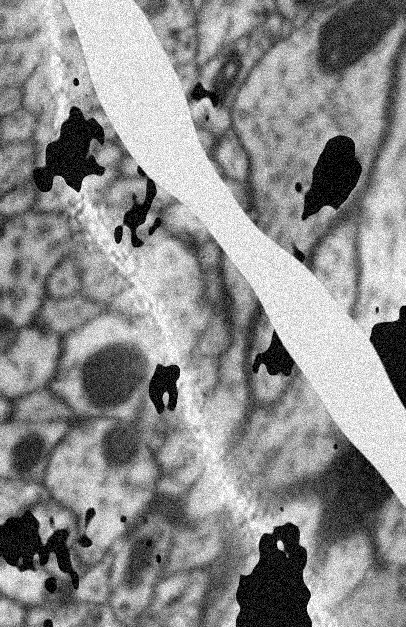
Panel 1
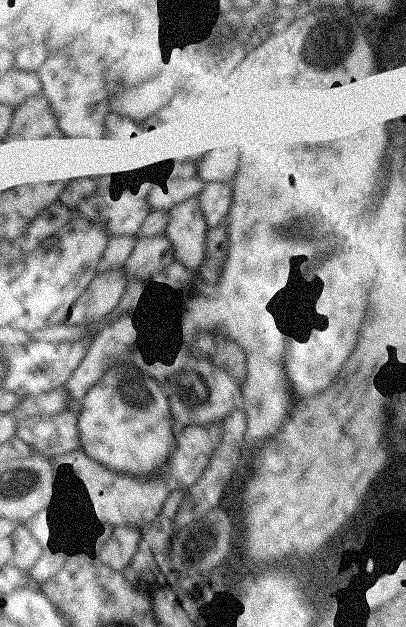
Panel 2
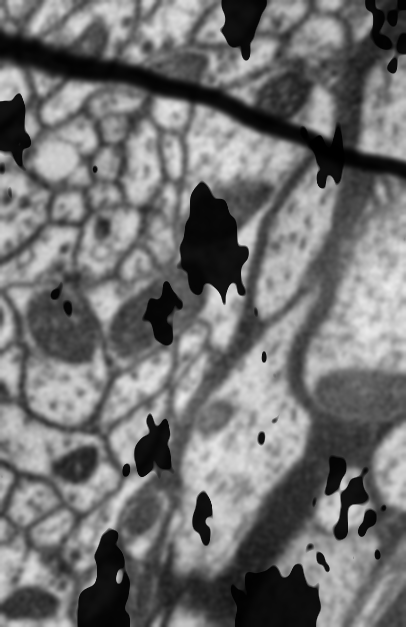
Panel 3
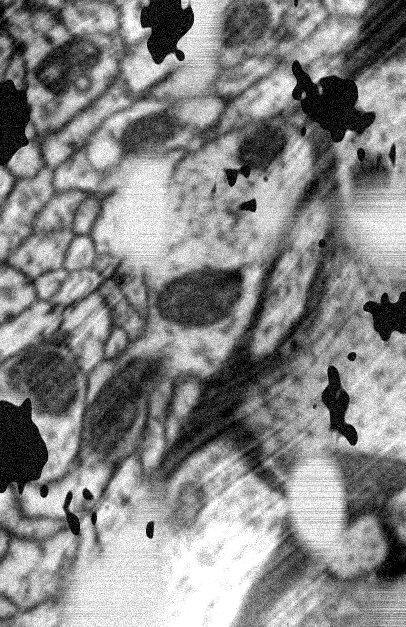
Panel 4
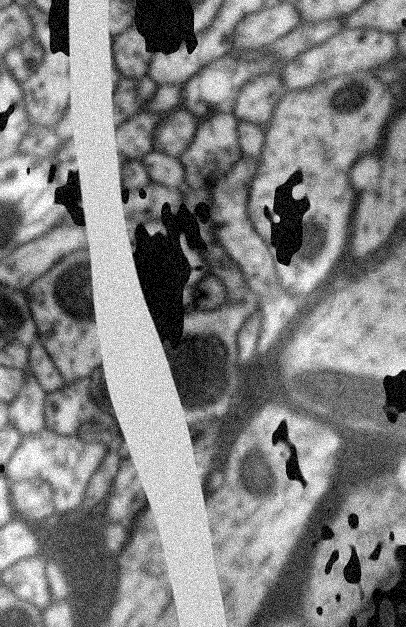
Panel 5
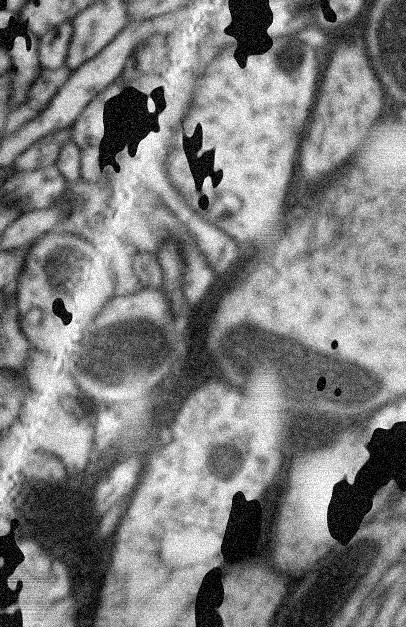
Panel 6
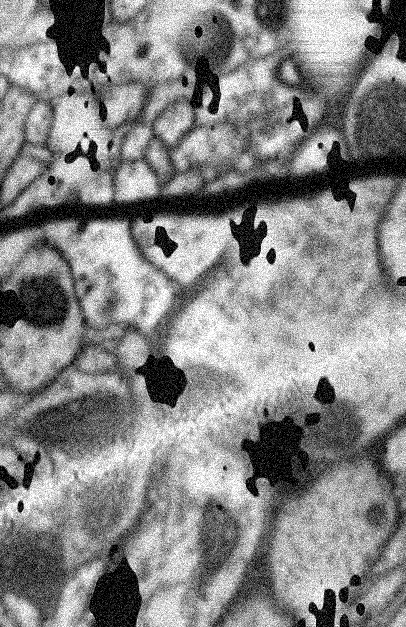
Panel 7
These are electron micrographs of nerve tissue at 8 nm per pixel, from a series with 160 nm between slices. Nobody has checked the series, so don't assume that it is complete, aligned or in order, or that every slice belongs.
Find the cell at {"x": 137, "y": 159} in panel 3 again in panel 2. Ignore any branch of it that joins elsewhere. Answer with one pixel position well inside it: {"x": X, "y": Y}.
{"x": 187, "y": 227}

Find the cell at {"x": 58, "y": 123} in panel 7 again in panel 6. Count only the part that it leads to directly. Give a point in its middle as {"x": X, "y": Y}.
{"x": 94, "y": 28}

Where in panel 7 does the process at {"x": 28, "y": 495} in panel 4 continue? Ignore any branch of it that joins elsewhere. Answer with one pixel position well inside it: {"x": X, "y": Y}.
{"x": 5, "y": 461}

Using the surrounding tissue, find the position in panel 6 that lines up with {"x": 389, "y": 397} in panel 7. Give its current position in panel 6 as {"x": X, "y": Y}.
{"x": 387, "y": 362}

